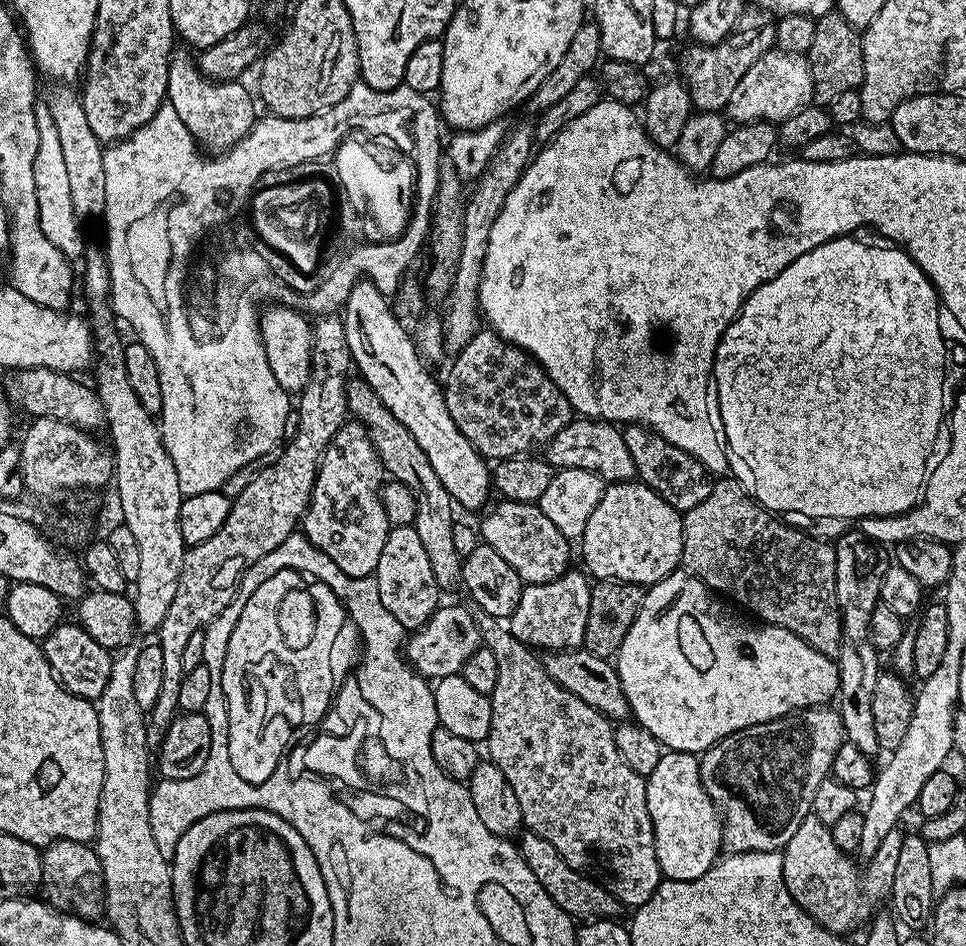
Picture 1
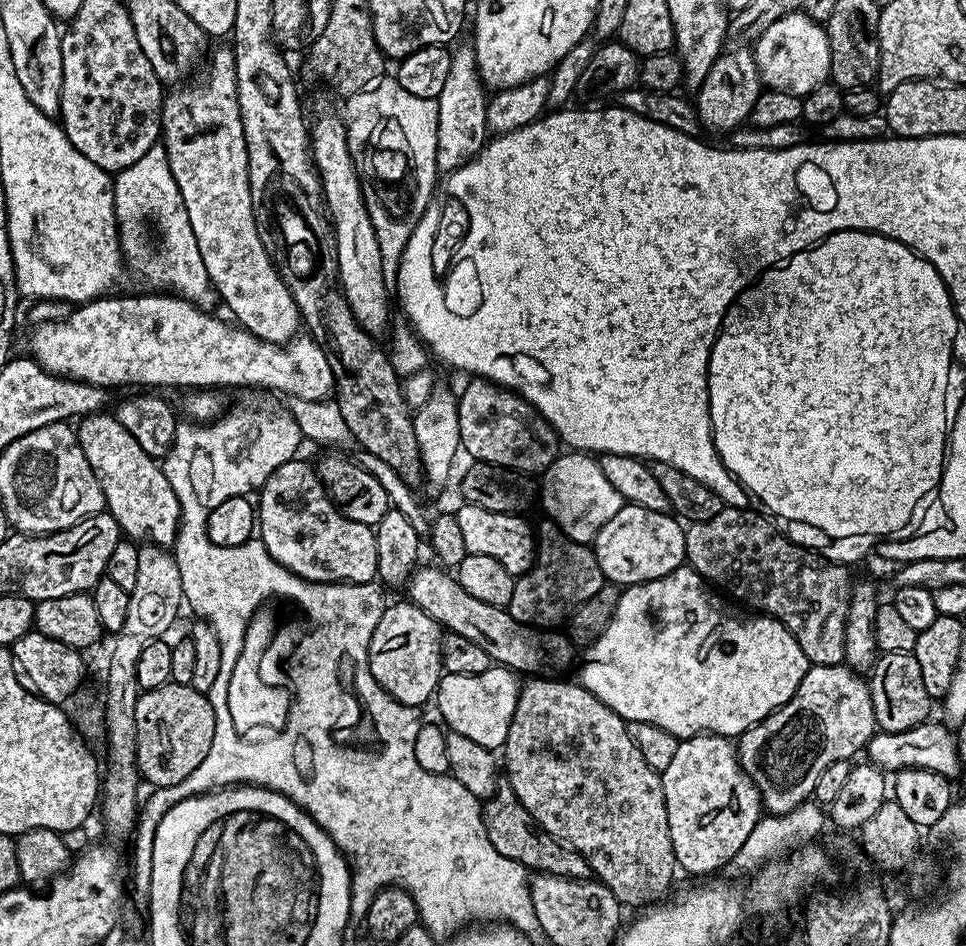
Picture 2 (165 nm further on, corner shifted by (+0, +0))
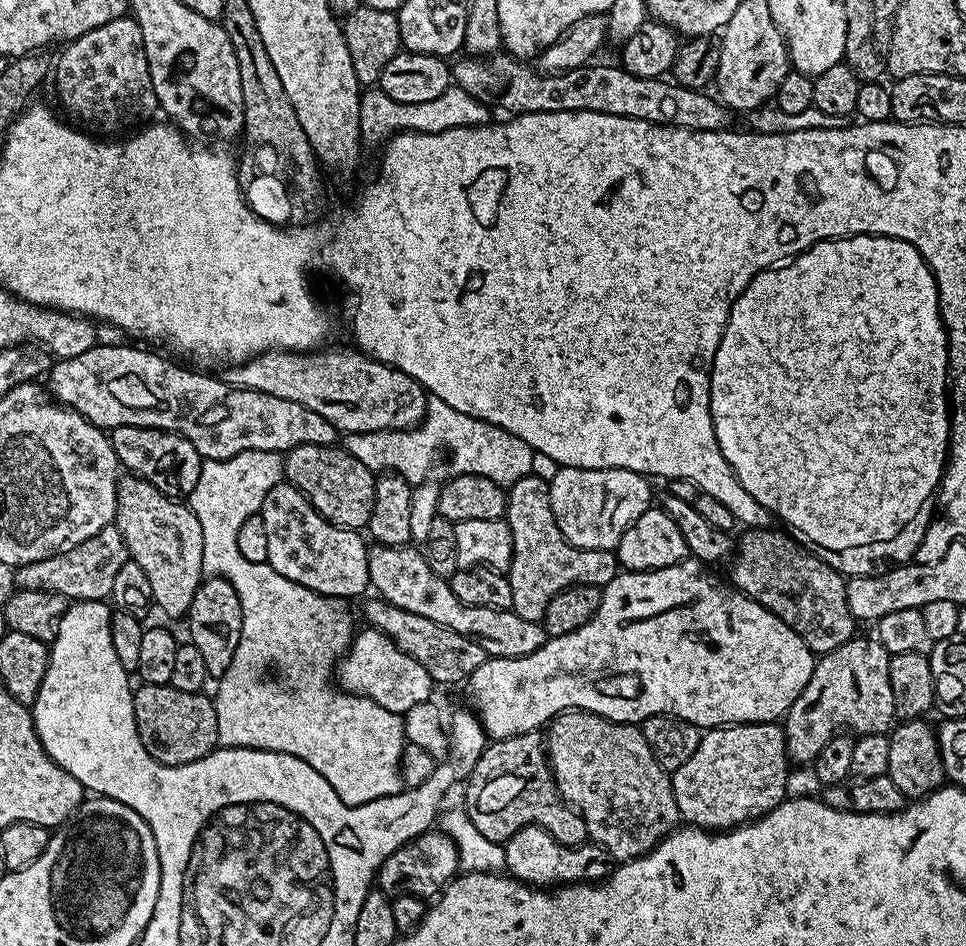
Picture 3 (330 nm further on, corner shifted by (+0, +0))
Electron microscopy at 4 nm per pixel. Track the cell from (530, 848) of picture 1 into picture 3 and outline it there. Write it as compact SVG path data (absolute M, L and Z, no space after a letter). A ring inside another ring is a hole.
M539 731L518 734L514 738L492 740L478 758L474 770L469 774L464 788L463 811L468 813L470 822L478 829L482 838L490 838L490 842L503 844L518 830L536 824L548 831L562 846L578 847L588 840L586 822L560 797L556 789L556 781L552 778L552 767L548 765L546 740Z

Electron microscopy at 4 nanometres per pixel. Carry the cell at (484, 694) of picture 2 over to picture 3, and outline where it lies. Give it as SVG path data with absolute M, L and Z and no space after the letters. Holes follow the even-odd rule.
M685 558L674 566L666 566L649 572L617 571L615 578L603 585L598 610L594 618L586 622L586 626L574 630L574 634L562 634L549 638L541 648L534 650L534 654L526 654L522 658L493 656L486 662L482 662L482 666L478 666L478 670L474 670L474 674L466 682L466 689L468 688L469 694L472 695L473 705L471 704L471 707L480 717L485 733L492 740L514 738L518 734L543 729L560 713L569 710L593 712L619 724L639 725L647 716L676 716L679 720L685 720L691 724L713 728L723 728L729 724L770 724L787 716L798 694L802 694L806 682L810 682L814 667L813 652L806 646L806 642L802 642L797 632L790 630L790 626L782 622L782 618L778 618L773 612L745 596L731 583L723 584L712 572L715 571L709 570L699 560L691 558Z

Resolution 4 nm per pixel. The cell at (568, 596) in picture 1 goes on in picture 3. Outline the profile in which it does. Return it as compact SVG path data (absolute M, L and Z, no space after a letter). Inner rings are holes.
M539 474L519 478L507 489L506 519L514 538L512 565L507 570L512 595L511 611L527 620L543 621L550 598L575 584L603 586L613 580L618 571L615 551L576 548L564 539L550 506L548 480Z

